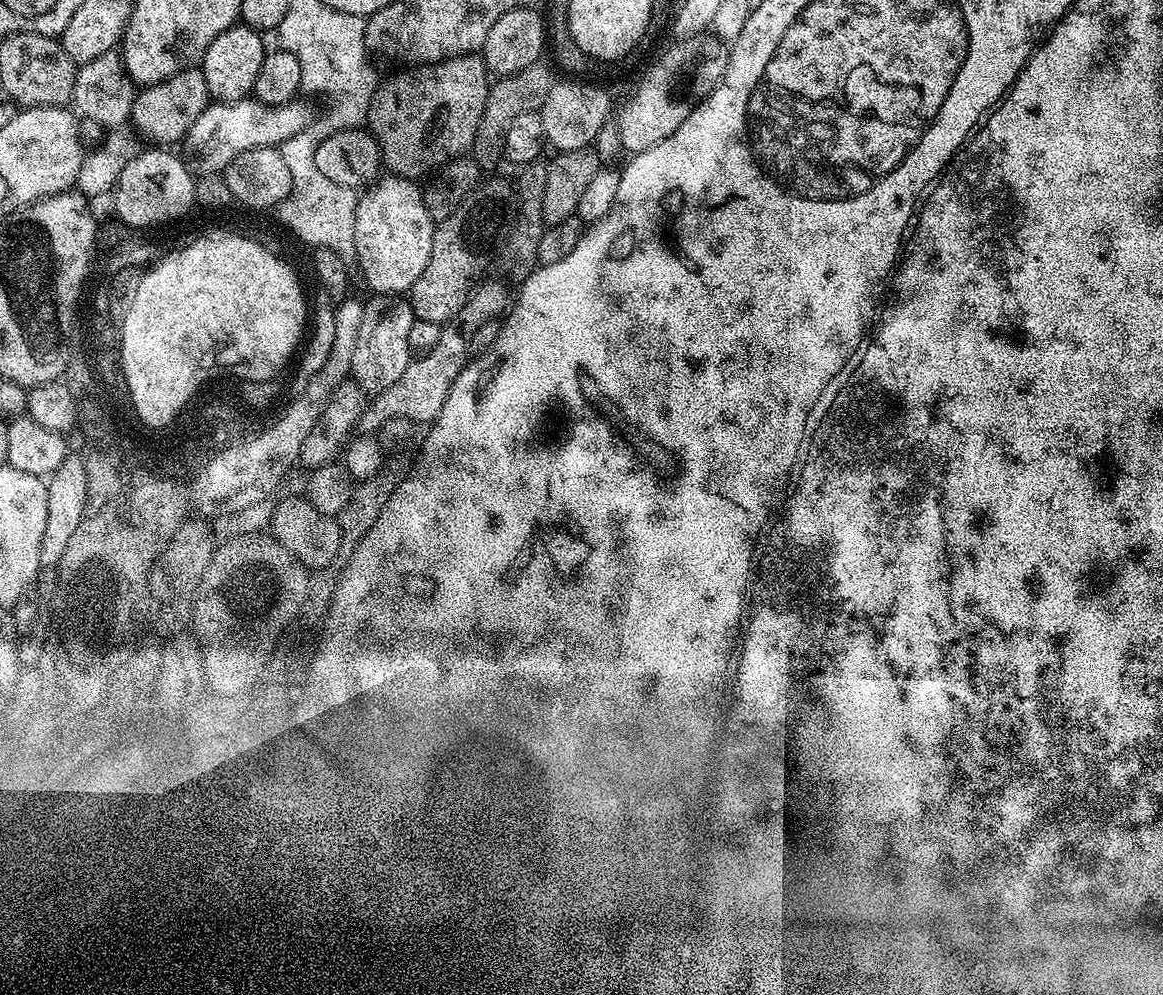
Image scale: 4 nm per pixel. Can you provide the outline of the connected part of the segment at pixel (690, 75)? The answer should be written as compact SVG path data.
M701 34L675 42L677 44L666 49L664 57L641 78L632 97L621 108L619 105L614 127L625 153L650 150L650 146L658 146L662 138L670 138L670 134L674 134L674 130L678 130L678 126L682 126L692 111L723 81L729 50L725 41L711 34Z

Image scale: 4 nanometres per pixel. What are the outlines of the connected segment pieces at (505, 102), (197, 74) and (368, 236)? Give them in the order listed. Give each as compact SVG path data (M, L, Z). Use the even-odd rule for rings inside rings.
M537 62L526 66L526 70L518 70L518 74L502 76L491 81L486 98L486 110L482 110L482 118L478 122L478 130L474 134L474 142L470 149L471 159L476 161L480 169L488 170L502 164L504 139L510 122L514 122L514 118L519 118L521 114L539 112L540 107L546 102L546 94L550 94L554 83L553 69L549 68L544 62Z
M196 66L184 68L178 74L157 84L141 87L135 93L130 124L153 145L176 146L172 144L178 143L179 140L181 143L187 137L190 126L198 122L198 114L202 114L202 110L206 110L209 103L210 97L203 71Z
M388 174L365 187L356 202L354 242L356 264L371 291L381 296L411 293L430 262L435 229L421 185L415 179Z

